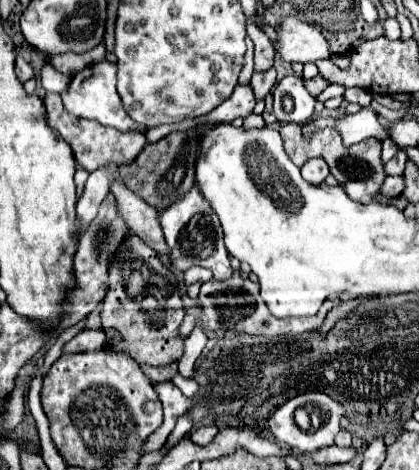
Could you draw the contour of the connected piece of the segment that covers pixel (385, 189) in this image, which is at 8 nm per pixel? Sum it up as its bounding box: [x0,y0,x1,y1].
[381,176,403,198]

